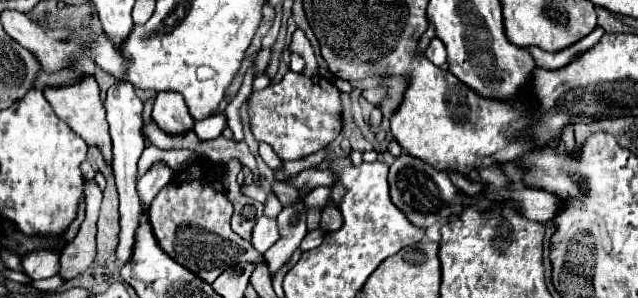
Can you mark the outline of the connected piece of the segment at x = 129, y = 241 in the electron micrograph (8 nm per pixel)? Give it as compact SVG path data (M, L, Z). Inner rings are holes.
M120 81L118 85L108 89L106 97L106 113L108 113L108 123L110 123L110 137L114 145L114 177L116 177L116 189L118 189L118 199L120 199L120 243L116 257L126 263L132 257L132 249L136 243L136 229L140 223L140 199L136 193L136 173L138 173L138 159L146 147L146 137L142 133L142 101L136 97L134 87L128 85L126 81Z

